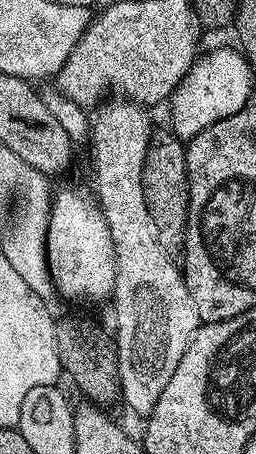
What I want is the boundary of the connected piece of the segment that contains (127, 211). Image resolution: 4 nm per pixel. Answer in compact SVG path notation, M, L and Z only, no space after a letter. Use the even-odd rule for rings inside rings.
M126 98L108 99L98 105L99 113L95 121L90 121L91 154L95 158L95 192L99 209L103 211L105 222L109 226L111 241L115 247L115 328L113 339L119 355L119 391L122 403L127 403L140 418L150 416L161 390L173 378L173 370L181 362L189 342L201 323L197 310L193 307L193 298L189 298L187 283L183 281L180 265L173 261L172 253L166 252L157 238L157 226L153 226L153 217L149 206L145 206L143 189L143 167L145 154L151 141L153 125L147 117L148 109Z

